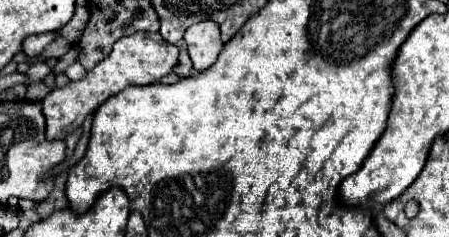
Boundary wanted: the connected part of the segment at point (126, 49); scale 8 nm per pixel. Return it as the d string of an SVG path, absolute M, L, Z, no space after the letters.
M133 33L129 37L119 39L113 45L113 51L95 65L83 79L69 81L65 87L53 89L43 99L43 115L45 115L45 137L47 139L65 139L77 127L83 125L85 117L93 113L107 97L123 91L127 85L149 85L159 83L161 77L169 75L177 65L179 47L167 43L159 33Z

